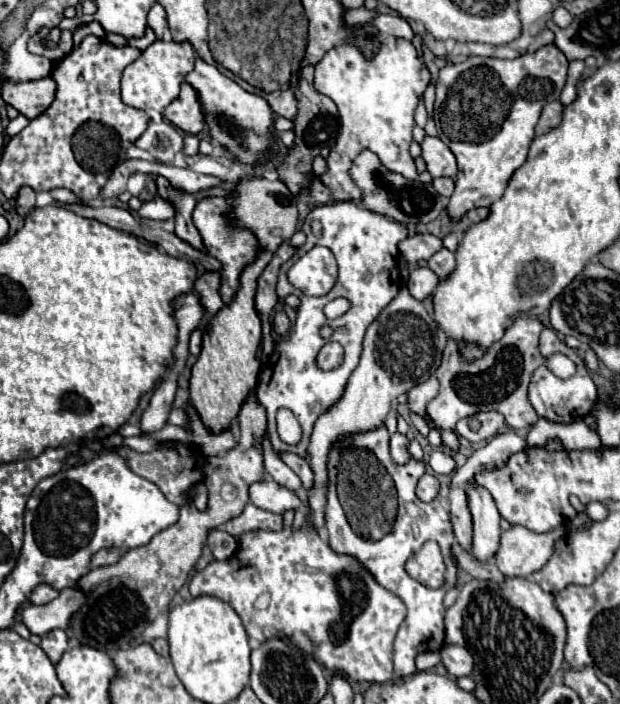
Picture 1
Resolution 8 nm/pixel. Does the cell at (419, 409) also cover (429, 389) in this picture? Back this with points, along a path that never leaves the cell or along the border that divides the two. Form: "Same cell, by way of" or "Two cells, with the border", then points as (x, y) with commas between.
Same cell, by way of (421, 398)

